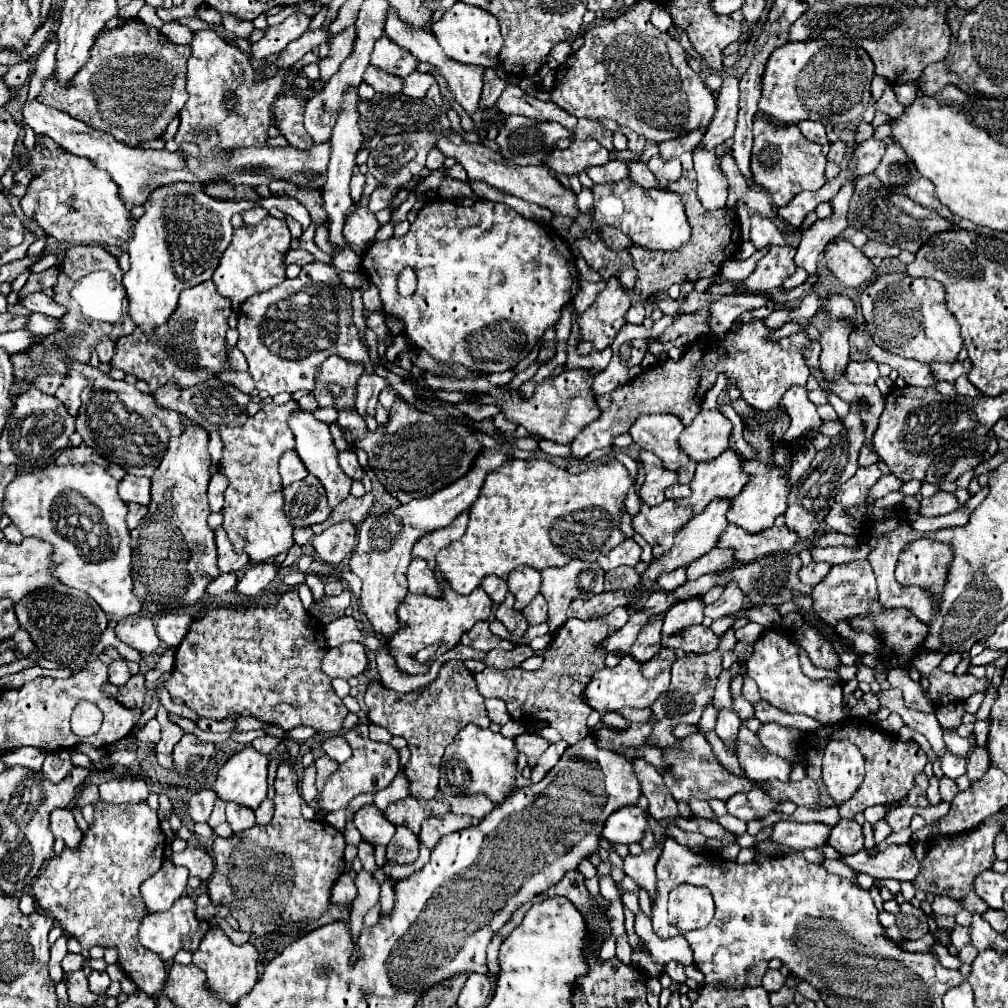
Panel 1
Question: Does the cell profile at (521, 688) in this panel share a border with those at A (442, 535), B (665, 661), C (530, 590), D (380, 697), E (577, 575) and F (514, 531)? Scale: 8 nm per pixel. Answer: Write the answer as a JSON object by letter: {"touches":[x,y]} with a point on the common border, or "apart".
{"A":"apart","B":{"touches":[586,689]},"C":"apart","D":{"touches":[477,688]},"E":{"touches":[561,626]},"F":"apart"}

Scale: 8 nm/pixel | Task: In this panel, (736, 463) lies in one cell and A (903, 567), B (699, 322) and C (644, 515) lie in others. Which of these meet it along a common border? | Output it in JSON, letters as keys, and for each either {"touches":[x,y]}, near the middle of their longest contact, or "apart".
{"A":"apart","B":"apart","C":{"touches":[691,506]}}

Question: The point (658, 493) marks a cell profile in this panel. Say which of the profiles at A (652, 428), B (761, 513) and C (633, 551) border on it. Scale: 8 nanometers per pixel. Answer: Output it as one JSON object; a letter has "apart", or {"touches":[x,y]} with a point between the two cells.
{"A":{"touches":[659,457]},"B":"apart","C":"apart"}

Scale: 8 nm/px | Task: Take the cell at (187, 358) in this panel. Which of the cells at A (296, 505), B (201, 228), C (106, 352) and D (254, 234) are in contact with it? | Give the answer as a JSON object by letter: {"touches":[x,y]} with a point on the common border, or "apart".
{"A":"apart","B":{"touches":[174,309]},"C":{"touches":[114,351]},"D":{"touches":[223,294]}}

